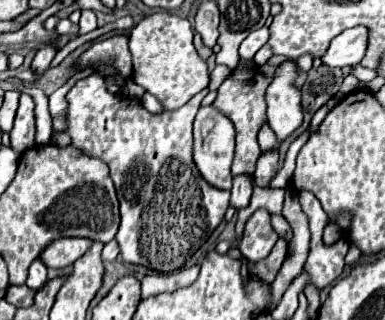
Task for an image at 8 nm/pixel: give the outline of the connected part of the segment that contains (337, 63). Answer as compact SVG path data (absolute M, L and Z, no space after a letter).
M364 26L344 30L330 42L330 48L320 58L322 64L330 68L344 68L344 66L360 64L366 52L366 42L368 42L366 36L368 36L368 30Z

